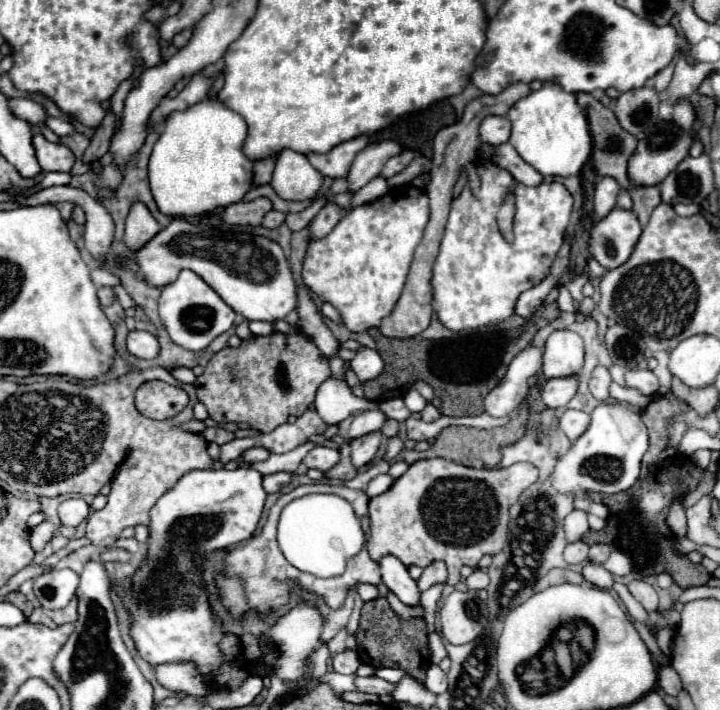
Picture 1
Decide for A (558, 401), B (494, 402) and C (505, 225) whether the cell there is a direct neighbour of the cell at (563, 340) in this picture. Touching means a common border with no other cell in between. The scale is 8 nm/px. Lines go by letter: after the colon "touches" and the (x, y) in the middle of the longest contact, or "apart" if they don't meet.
A: touches (563, 376)
B: touches (542, 360)
C: apart

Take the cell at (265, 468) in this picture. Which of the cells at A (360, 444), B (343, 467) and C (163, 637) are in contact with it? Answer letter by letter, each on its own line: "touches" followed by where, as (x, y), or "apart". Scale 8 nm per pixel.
A: apart
B: apart
C: touches (256, 469)

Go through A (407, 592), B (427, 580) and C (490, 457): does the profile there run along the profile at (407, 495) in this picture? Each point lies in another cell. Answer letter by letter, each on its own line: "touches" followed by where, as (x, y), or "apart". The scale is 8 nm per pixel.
A: touches (395, 557)
B: touches (444, 562)
C: touches (454, 461)

